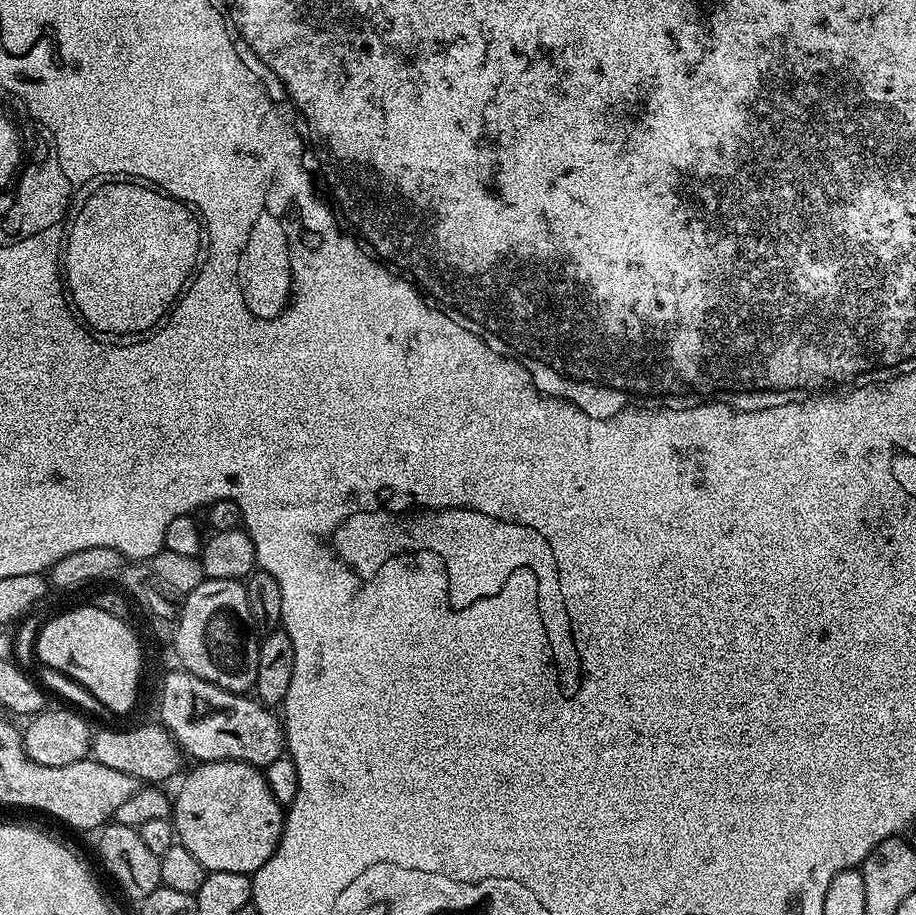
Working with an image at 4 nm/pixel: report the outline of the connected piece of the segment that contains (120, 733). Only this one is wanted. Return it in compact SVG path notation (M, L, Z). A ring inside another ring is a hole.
M159 722L140 724L137 728L104 728L101 732L99 729L92 737L90 756L91 759L97 760L100 766L110 766L110 770L122 770L122 774L130 774L137 782L143 782L148 786L163 785L163 780L170 779L183 764L186 764L186 757L180 745Z

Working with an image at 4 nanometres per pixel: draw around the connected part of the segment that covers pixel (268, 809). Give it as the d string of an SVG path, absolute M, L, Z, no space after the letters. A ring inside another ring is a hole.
M210 762L197 763L196 768L180 784L180 793L174 796L174 823L178 842L208 872L247 872L254 874L274 854L284 832L285 809L270 794L270 786L266 782L263 771L257 765L246 762Z

